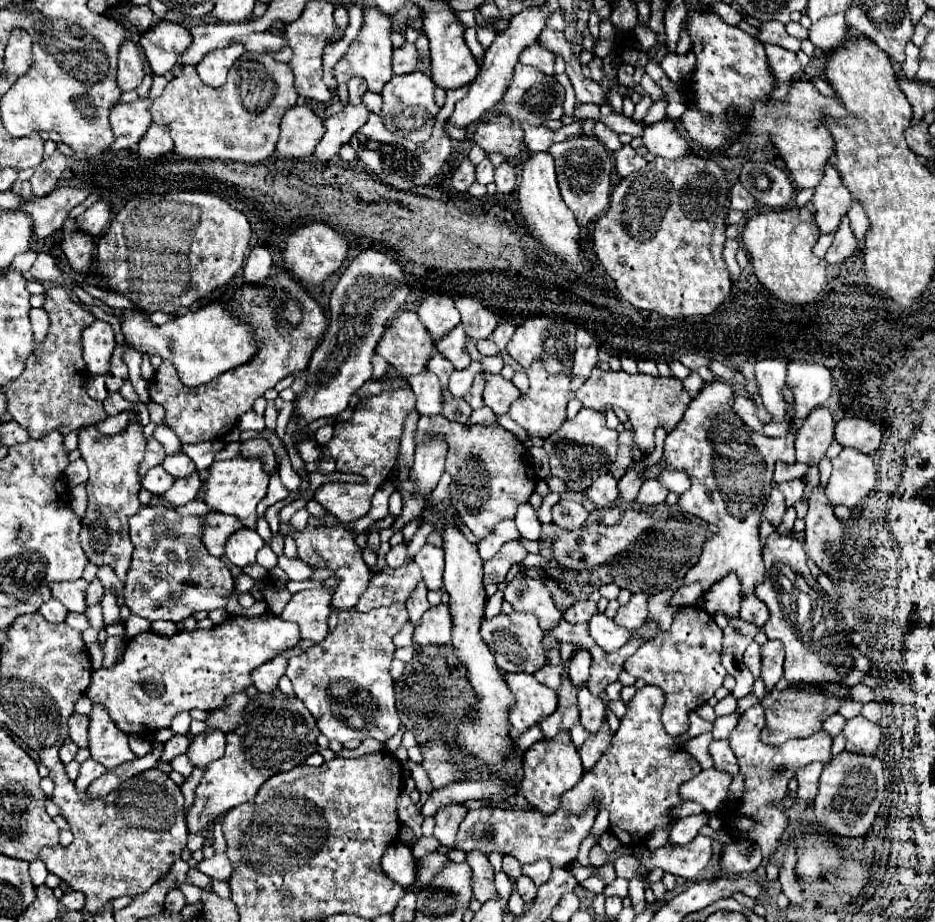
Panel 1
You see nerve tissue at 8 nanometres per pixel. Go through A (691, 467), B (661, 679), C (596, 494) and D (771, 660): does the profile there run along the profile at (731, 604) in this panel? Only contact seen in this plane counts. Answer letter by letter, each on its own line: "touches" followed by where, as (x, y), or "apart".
A: touches (724, 578)
B: touches (705, 610)
C: apart
D: apart

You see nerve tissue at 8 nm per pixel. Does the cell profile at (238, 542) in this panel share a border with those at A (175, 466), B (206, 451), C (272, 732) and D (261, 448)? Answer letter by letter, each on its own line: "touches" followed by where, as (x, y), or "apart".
A: apart
B: apart
C: apart
D: apart

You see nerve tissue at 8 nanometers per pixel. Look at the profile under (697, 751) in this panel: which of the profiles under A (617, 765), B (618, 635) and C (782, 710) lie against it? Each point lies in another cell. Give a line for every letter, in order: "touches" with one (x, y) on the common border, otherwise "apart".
A: touches (689, 752)
B: apart
C: apart

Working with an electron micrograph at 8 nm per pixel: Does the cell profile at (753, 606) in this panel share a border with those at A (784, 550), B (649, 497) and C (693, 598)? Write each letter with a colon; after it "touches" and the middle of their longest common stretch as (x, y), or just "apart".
A: touches (766, 608)
B: apart
C: apart

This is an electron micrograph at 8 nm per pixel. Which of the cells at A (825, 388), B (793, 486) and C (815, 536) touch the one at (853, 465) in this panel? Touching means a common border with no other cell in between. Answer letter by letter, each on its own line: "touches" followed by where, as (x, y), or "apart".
A: apart
B: apart
C: touches (827, 497)

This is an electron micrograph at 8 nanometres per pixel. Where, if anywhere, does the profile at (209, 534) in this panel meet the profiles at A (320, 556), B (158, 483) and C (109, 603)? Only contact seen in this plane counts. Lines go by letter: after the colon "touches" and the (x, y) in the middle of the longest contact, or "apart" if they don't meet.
A: apart
B: apart
C: apart

